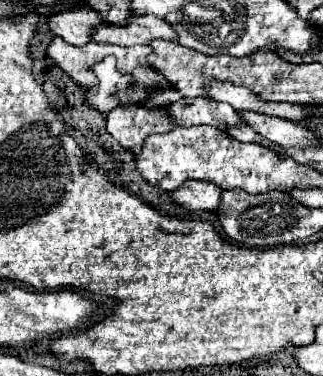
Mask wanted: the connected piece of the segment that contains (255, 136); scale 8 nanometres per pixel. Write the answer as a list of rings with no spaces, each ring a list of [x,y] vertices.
[[[235,127],[235,129],[229,129],[227,133],[239,141],[261,141],[259,133],[255,133],[251,127]]]

